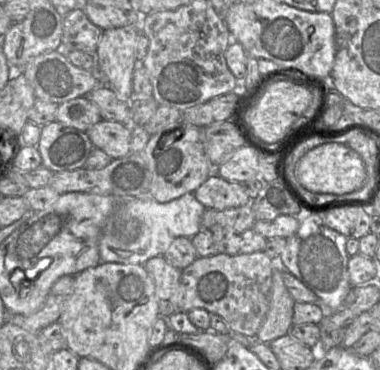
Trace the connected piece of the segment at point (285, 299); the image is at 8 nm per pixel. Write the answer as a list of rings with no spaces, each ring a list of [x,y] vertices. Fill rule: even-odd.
[[[275,265],[270,308],[256,339],[269,344],[273,340],[287,335],[293,326],[294,304],[295,301],[283,281],[283,269]]]

